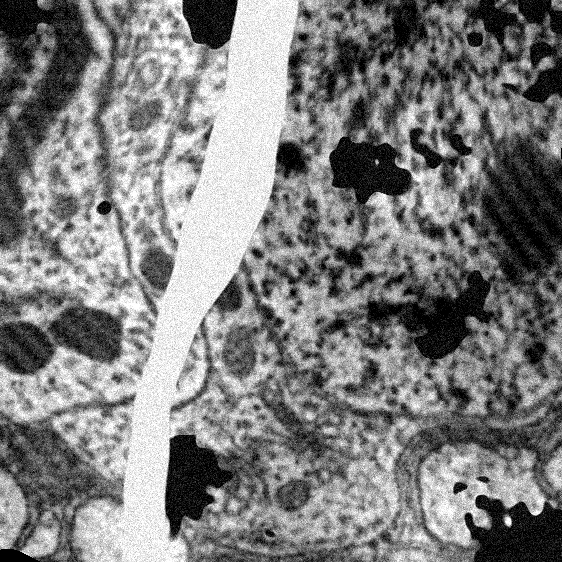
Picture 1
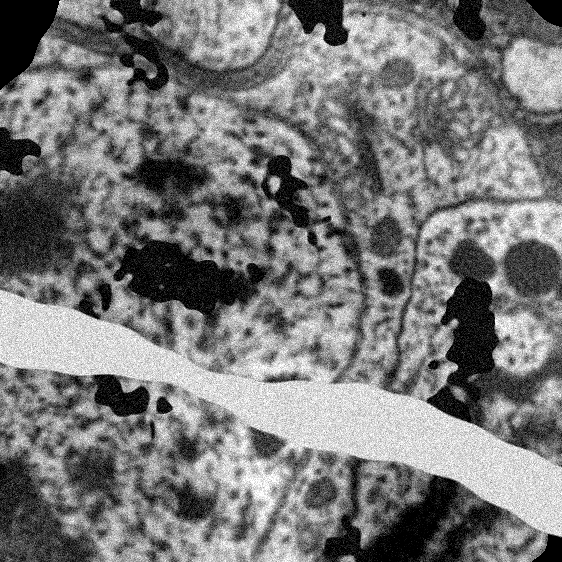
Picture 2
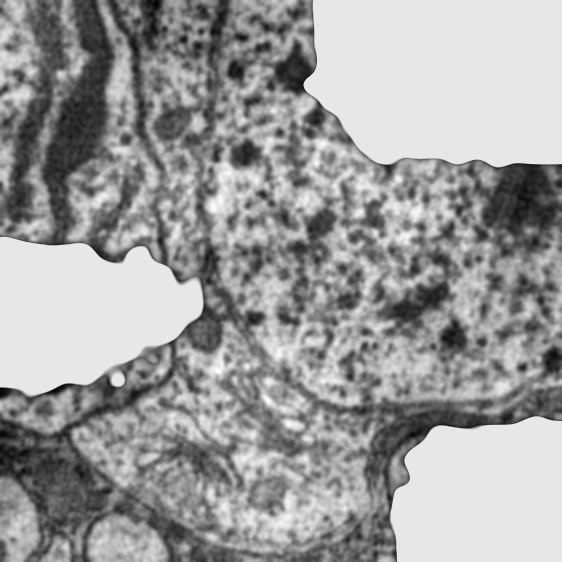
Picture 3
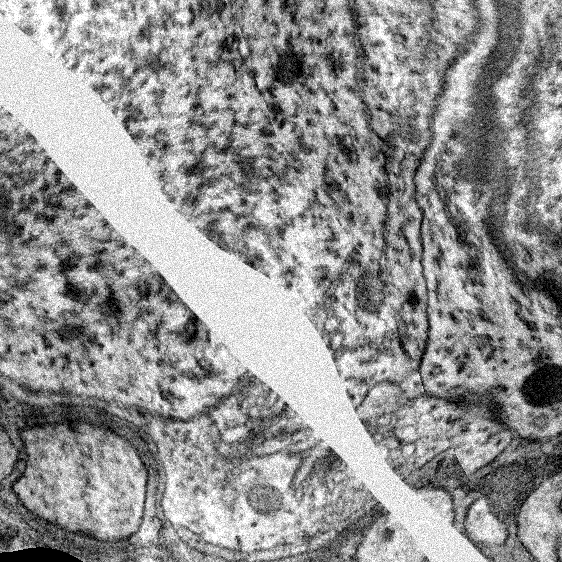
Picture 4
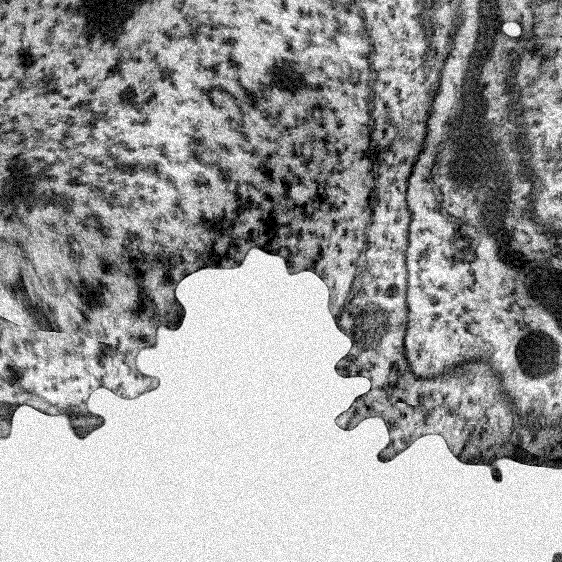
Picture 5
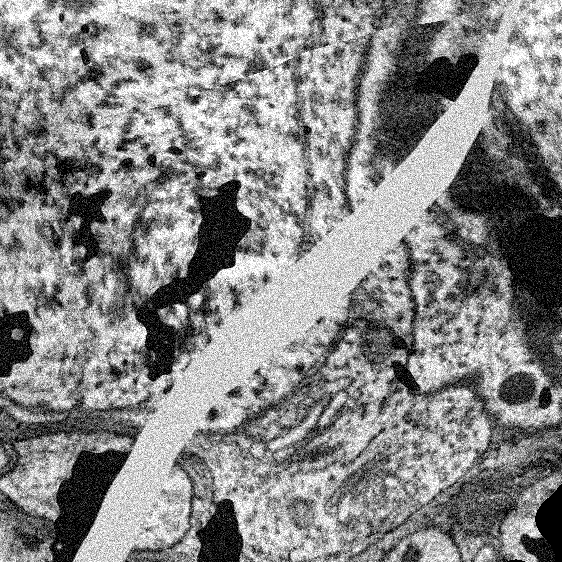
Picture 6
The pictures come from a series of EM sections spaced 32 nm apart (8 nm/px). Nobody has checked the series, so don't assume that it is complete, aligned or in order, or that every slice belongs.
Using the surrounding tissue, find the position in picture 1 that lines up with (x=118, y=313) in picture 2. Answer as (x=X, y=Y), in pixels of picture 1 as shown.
(x=434, y=173)

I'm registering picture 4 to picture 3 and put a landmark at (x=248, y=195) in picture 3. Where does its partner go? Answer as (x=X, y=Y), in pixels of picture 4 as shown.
(x=347, y=190)

